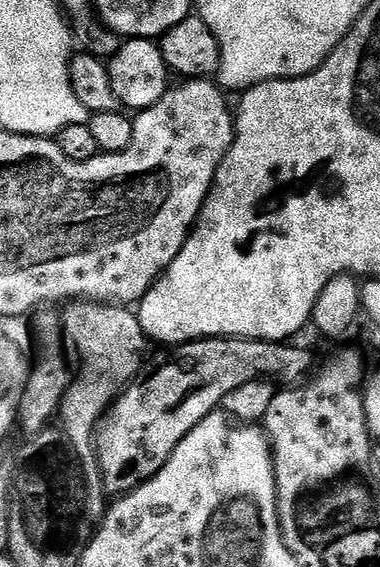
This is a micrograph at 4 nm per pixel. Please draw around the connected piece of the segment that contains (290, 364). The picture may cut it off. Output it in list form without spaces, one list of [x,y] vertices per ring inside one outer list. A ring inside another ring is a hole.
[[[234,338],[192,340],[190,344],[184,344],[176,351],[179,353],[176,354],[172,364],[157,369],[152,376],[144,375],[138,382],[132,383],[115,401],[93,437],[93,454],[101,466],[104,493],[111,498],[126,496],[138,484],[153,478],[159,473],[161,466],[169,462],[173,450],[177,450],[179,443],[204,418],[220,407],[226,394],[237,390],[239,386],[268,378],[275,382],[280,380],[279,384],[283,386],[298,385],[312,371],[311,356],[299,348],[290,348],[291,346],[290,343],[274,340],[236,340]]]

